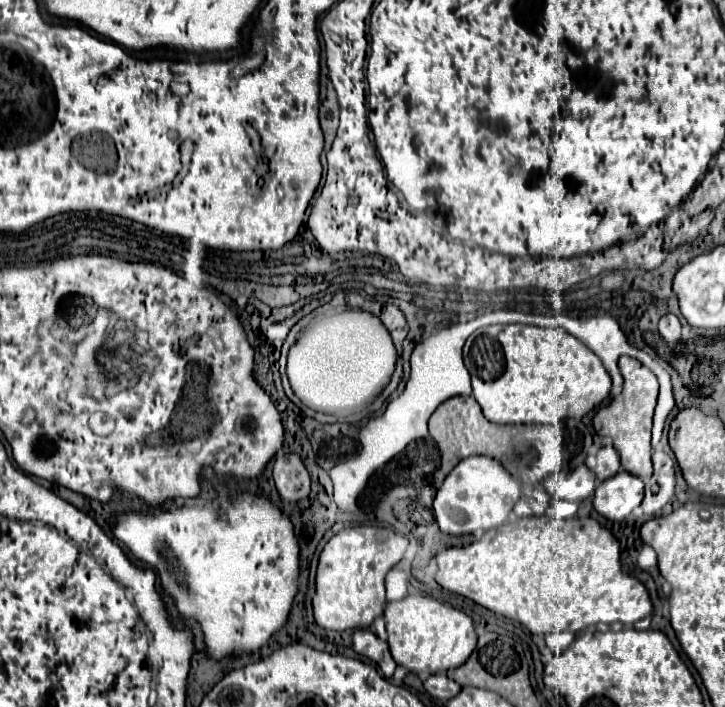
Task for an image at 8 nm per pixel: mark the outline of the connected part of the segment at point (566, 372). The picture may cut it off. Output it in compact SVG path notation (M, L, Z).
M487 326L467 338L463 360L471 374L473 398L487 420L497 424L559 424L565 418L583 418L609 396L609 374L603 362L563 328L521 326Z

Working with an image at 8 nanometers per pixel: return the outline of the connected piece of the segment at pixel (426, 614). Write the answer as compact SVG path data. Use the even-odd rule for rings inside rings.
M417 594L405 596L397 602L387 602L383 618L387 624L387 642L393 660L399 666L411 670L423 682L437 672L445 672L465 664L477 644L473 620L465 612L429 596Z

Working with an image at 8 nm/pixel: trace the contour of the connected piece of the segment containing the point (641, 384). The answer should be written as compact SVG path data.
M629 356L619 358L619 370L625 378L623 392L615 398L611 398L609 404L597 410L593 418L593 428L597 434L605 434L613 438L613 446L621 456L621 466L639 476L641 480L649 480L653 474L651 466L651 420L653 420L653 410L657 404L657 392L659 392L659 382L655 374L651 374L649 368L645 368L641 362Z

